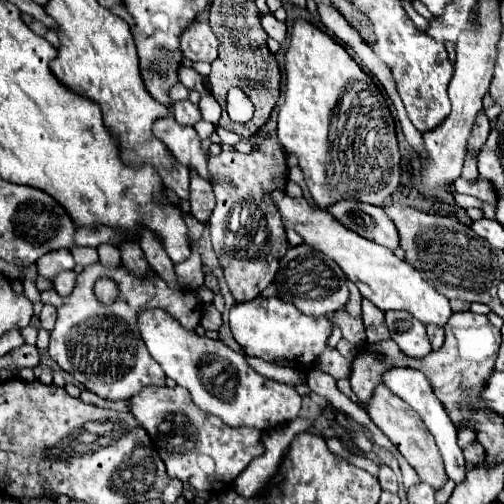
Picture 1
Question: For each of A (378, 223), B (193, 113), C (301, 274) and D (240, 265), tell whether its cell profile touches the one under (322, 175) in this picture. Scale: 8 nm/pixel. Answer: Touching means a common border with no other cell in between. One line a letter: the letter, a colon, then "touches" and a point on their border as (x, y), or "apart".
A: touches (356, 200)
B: apart
C: apart
D: touches (279, 142)

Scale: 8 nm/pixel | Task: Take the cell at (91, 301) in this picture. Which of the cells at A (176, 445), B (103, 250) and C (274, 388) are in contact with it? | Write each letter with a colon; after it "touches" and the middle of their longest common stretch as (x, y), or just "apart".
A: touches (143, 388)
B: touches (109, 267)
C: touches (169, 315)

